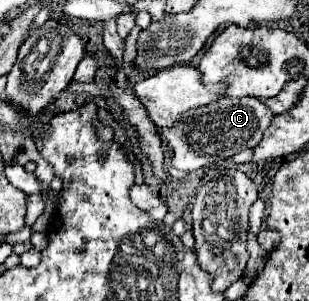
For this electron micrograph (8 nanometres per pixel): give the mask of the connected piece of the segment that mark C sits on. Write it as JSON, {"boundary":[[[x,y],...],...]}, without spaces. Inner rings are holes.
{"boundary":[[[221,98],[209,106],[189,110],[177,126],[163,128],[163,138],[171,150],[173,166],[183,172],[191,172],[203,168],[207,162],[219,162],[241,150],[255,148],[273,118],[275,114],[259,98]]]}

